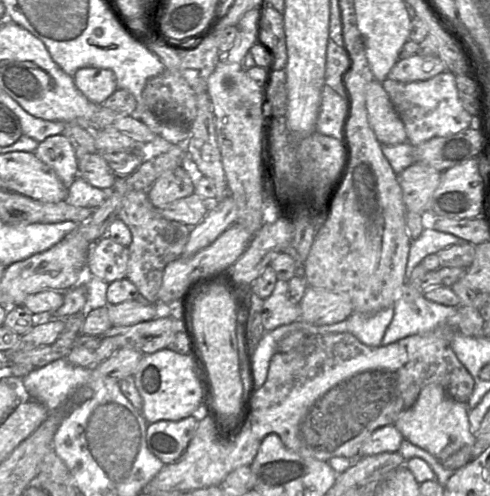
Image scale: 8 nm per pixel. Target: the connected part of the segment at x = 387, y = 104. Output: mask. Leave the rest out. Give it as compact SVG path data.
M377 80L365 89L369 124L381 144L396 145L408 141L406 129L389 95Z

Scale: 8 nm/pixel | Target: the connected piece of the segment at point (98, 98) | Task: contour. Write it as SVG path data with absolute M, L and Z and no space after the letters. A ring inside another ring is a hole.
M79 68L73 80L78 90L96 104L102 104L118 89L115 74L106 68Z

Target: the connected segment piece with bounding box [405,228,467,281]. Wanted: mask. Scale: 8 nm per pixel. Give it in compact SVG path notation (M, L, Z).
M426 228L421 235L412 239L406 266L406 281L412 275L412 271L421 261L430 254L450 247L451 245L463 244L467 241L449 233L439 232L433 228Z

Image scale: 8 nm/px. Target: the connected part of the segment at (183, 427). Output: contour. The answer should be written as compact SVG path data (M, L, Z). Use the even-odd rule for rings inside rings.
M193 415L178 421L148 423L147 447L165 465L176 462L186 451L197 425L198 420Z

